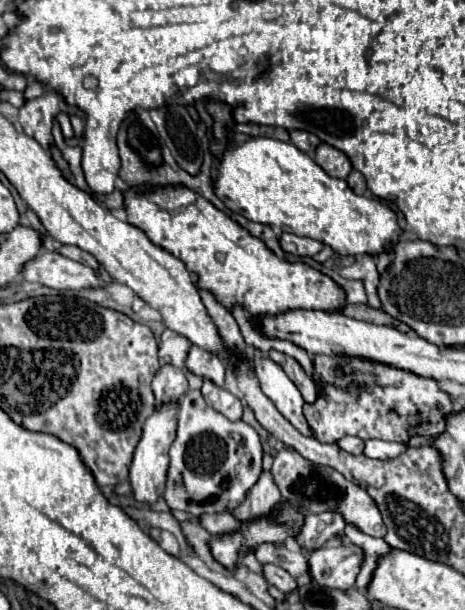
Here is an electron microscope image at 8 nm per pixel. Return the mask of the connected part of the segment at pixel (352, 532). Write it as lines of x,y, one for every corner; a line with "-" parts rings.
347,524
347,538
349,538
349,542
359,546
364,552
364,560
356,579
356,586
365,590
371,581
377,560
387,556
391,552
391,546
387,546
385,540
381,540
381,538
371,538
371,536
359,532
353,524

